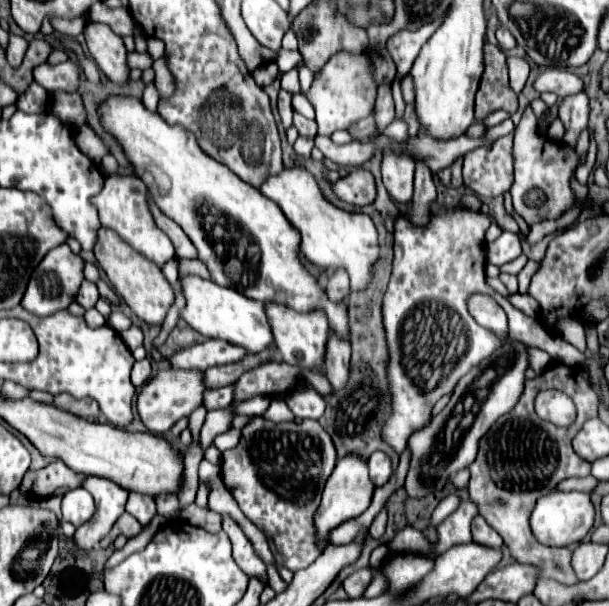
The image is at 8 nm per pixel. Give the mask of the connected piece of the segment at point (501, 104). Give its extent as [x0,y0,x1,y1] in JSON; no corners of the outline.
[466,44,518,138]

